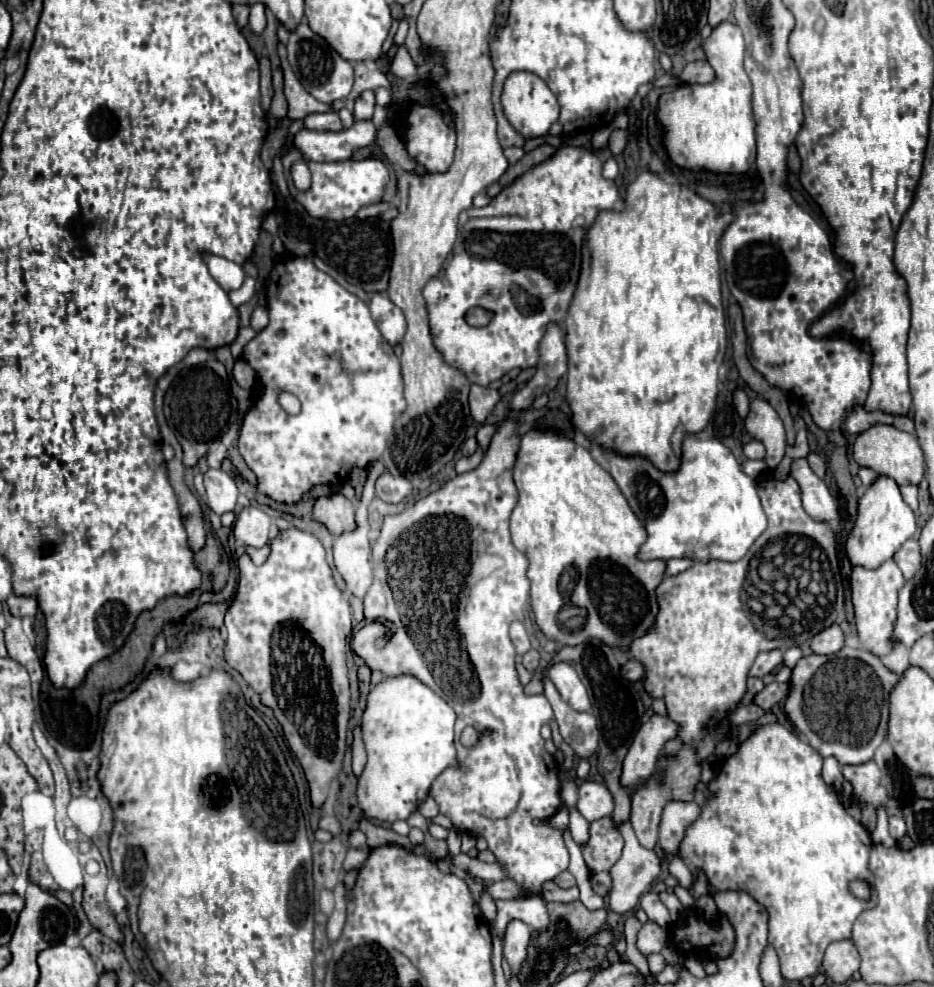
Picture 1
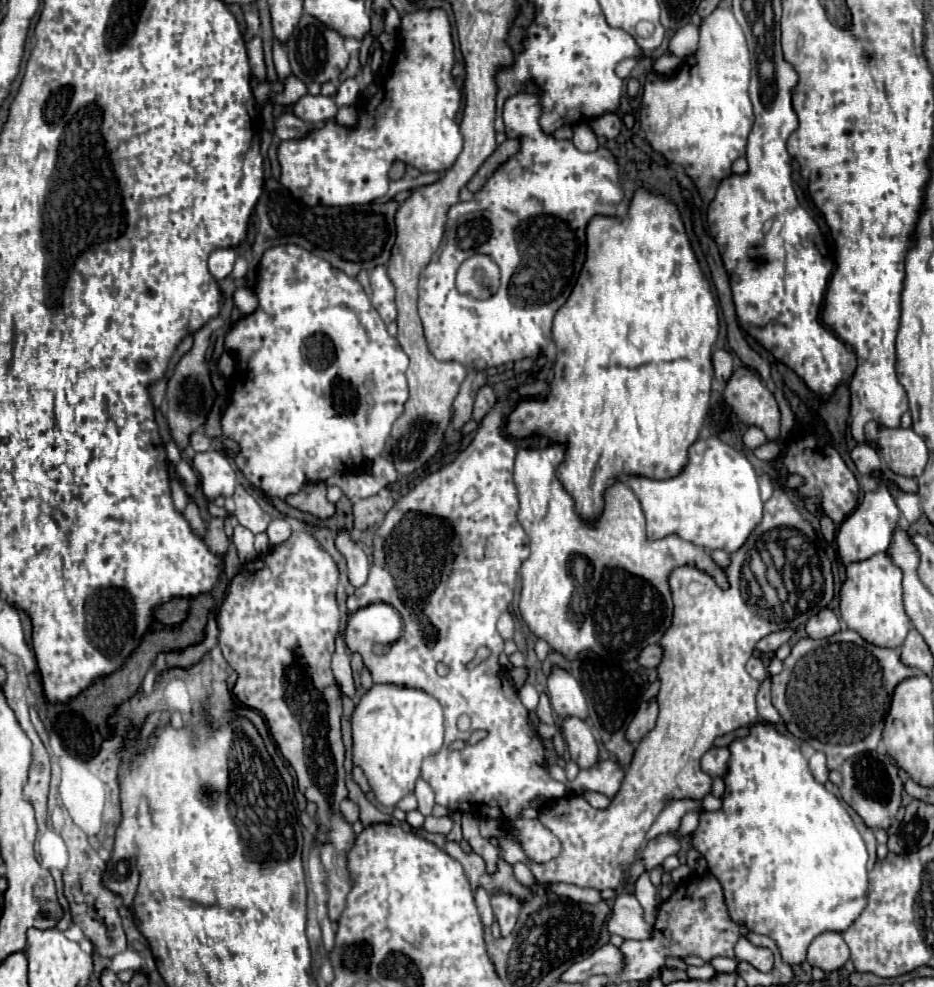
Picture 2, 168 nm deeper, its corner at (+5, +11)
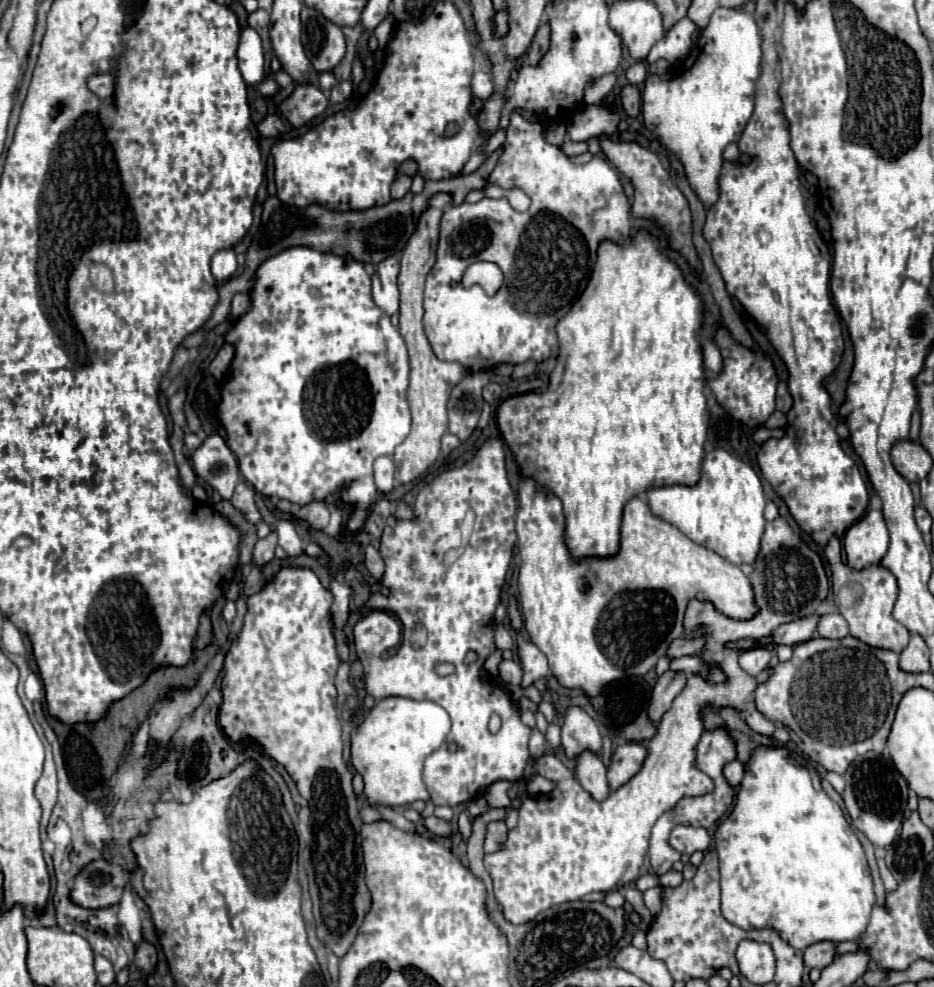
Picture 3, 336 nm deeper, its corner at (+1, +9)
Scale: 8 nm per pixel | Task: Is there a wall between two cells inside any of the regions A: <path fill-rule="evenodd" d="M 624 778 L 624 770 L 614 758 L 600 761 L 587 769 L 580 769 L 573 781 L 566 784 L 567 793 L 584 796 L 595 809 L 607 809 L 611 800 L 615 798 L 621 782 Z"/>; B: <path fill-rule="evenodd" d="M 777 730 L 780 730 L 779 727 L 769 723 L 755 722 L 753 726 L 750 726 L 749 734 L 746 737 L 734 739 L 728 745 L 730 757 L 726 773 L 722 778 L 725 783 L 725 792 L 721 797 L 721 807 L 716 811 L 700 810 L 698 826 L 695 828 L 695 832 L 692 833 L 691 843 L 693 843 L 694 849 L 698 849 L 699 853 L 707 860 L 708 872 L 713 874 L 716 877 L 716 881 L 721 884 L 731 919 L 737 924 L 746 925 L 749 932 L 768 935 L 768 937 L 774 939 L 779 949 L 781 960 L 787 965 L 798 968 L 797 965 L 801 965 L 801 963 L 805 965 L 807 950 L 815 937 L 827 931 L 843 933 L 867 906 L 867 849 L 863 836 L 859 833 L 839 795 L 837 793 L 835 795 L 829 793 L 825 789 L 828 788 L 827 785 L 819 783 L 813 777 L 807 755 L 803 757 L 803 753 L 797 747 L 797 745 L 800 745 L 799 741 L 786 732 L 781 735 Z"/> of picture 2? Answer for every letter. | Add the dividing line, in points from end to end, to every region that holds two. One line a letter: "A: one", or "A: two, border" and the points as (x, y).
A: two, border (583, 795), (586, 791), (593, 791), (600, 792), (611, 799)
B: one

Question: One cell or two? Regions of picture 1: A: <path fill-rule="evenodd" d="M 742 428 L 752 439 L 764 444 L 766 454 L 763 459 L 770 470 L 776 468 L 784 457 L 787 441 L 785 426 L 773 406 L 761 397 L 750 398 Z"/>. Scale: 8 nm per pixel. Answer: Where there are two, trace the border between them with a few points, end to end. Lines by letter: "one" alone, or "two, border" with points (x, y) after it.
A: one

